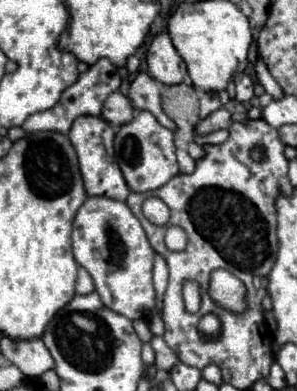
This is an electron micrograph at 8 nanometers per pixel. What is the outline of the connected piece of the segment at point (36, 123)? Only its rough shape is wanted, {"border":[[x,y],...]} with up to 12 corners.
{"border":[[99,59],[59,103],[33,113],[27,133],[69,133],[81,115],[101,115],[121,77],[109,59]]}

